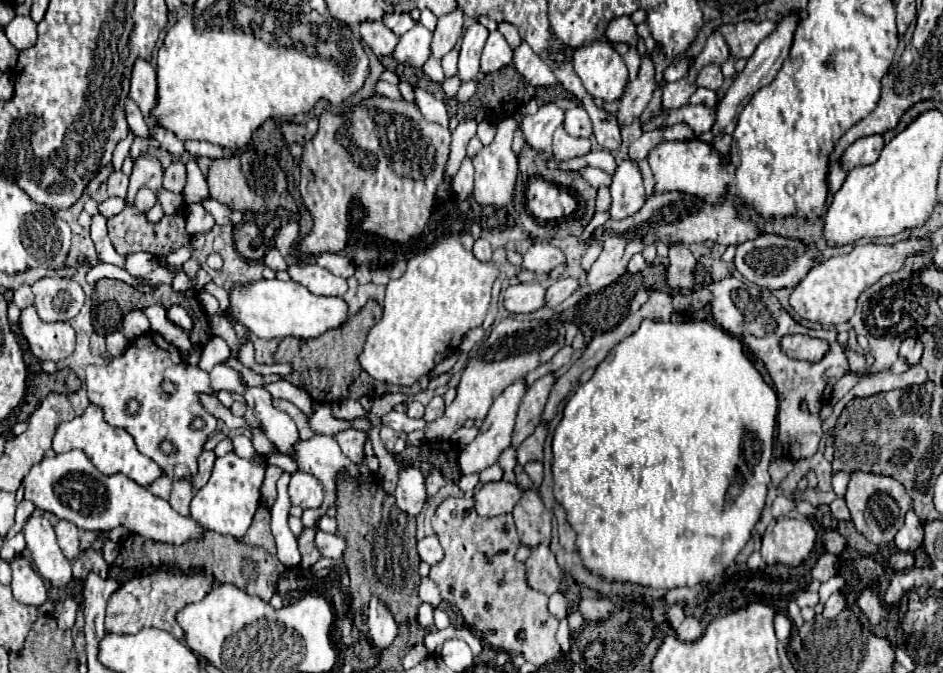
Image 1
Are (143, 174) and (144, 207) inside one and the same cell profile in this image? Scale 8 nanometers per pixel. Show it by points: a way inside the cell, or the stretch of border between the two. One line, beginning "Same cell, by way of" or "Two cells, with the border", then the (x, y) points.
Two cells, with the border (134, 206), (136, 195), (139, 193), (140, 189), (148, 188), (152, 191), (157, 192)

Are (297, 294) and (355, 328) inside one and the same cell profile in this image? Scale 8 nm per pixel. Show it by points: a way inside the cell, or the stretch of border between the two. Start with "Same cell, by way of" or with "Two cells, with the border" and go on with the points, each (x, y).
Two cells, with the border (279, 340), (286, 337), (295, 337), (297, 340), (302, 341), (316, 340), (320, 335), (345, 325), (348, 322), (349, 316)

